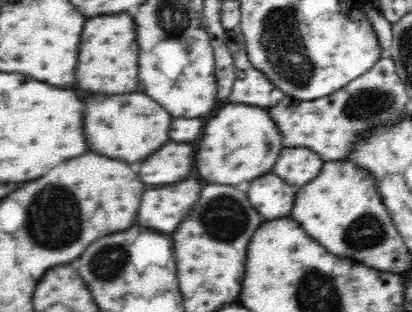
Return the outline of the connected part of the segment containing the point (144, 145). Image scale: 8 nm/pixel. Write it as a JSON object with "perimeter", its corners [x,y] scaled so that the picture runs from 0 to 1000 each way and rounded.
{"perimeter":[[[347,298],[308,304],[221,304],[206,317],[211,337],[211,465],[240,497],[294,510],[308,522],[347,516],[391,478],[410,452],[410,407],[420,375],[367,311]]]}

